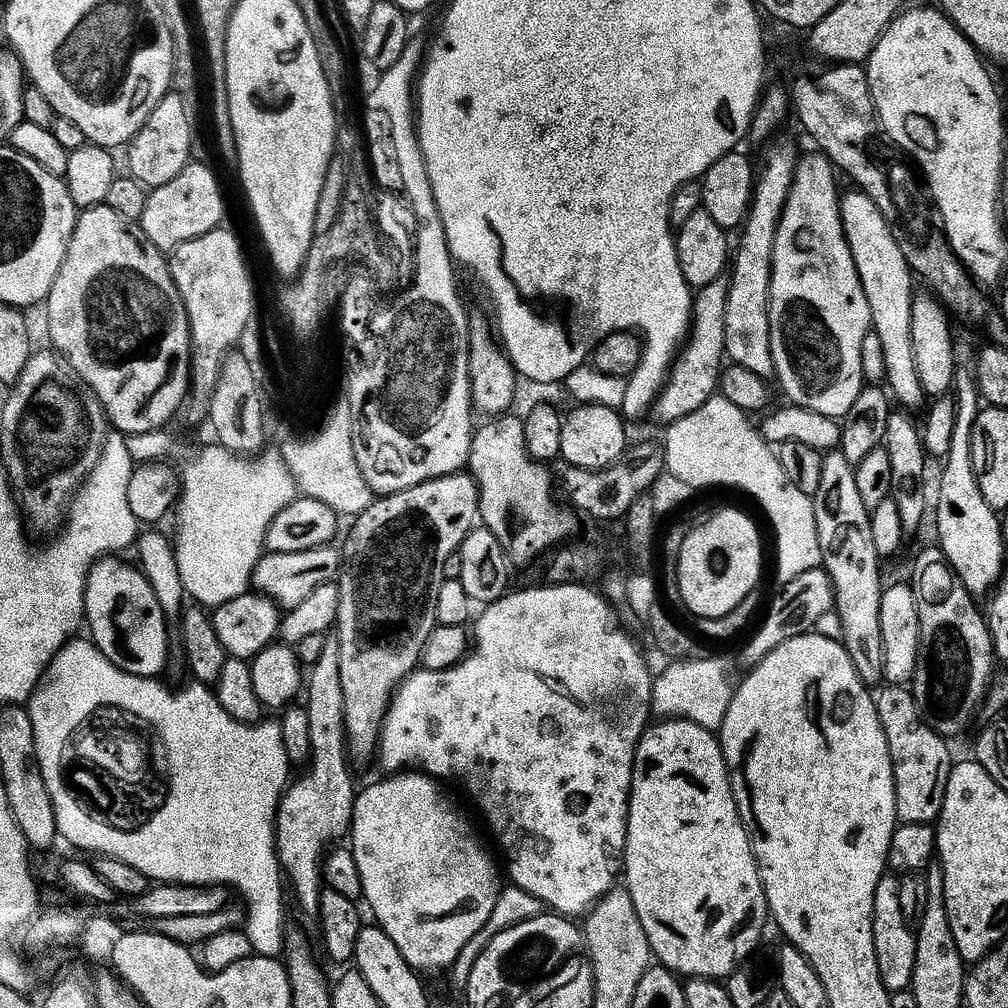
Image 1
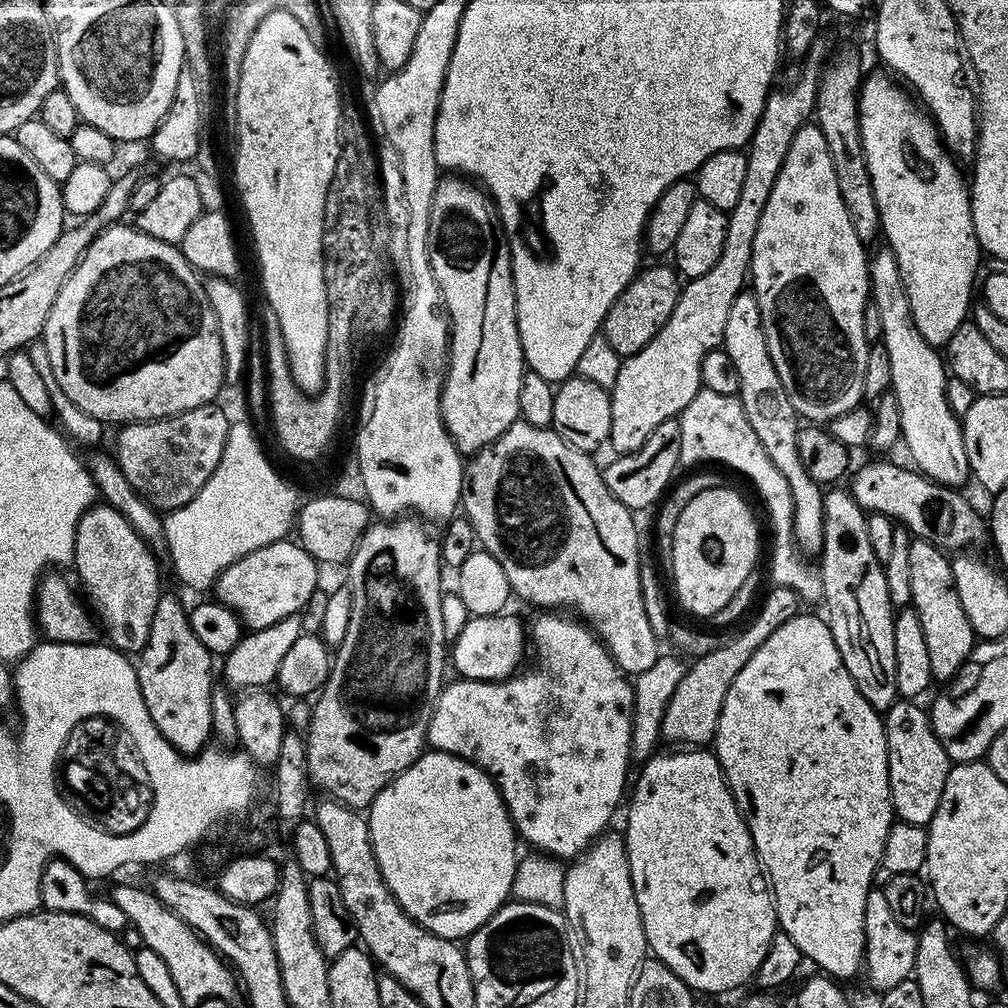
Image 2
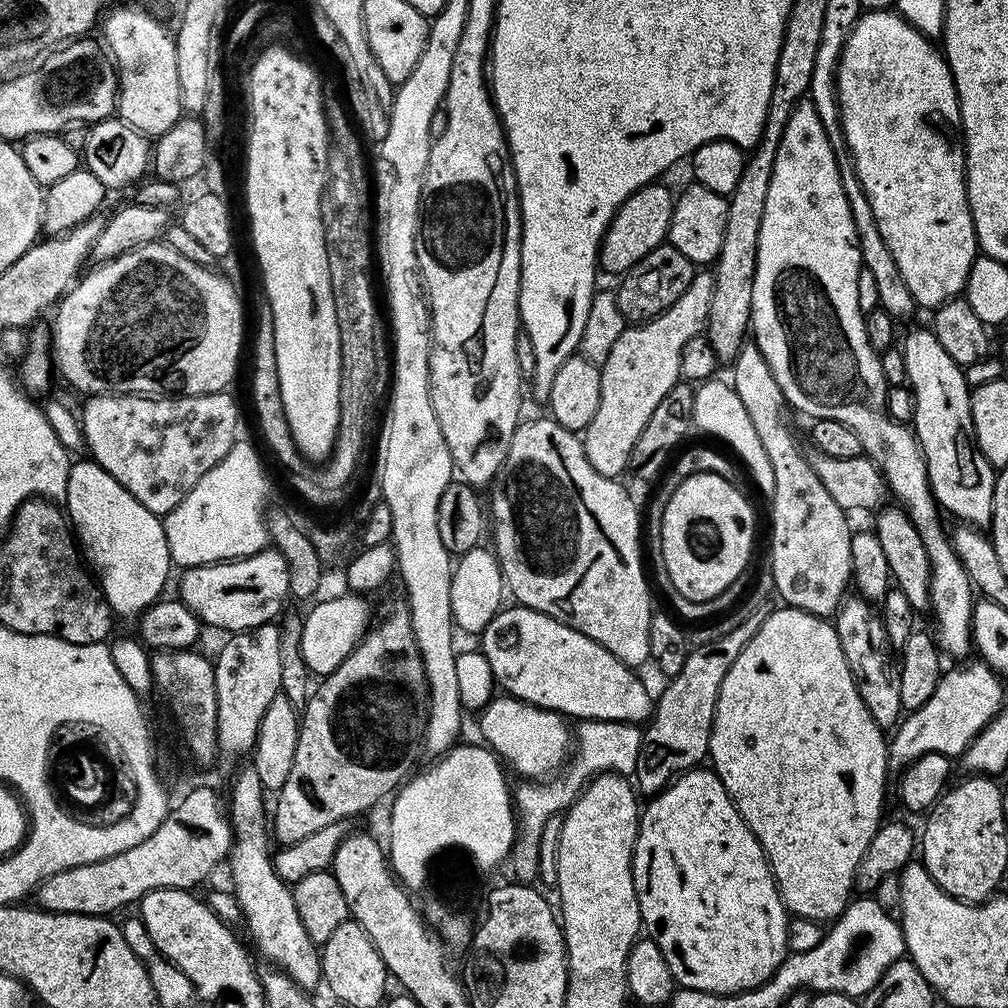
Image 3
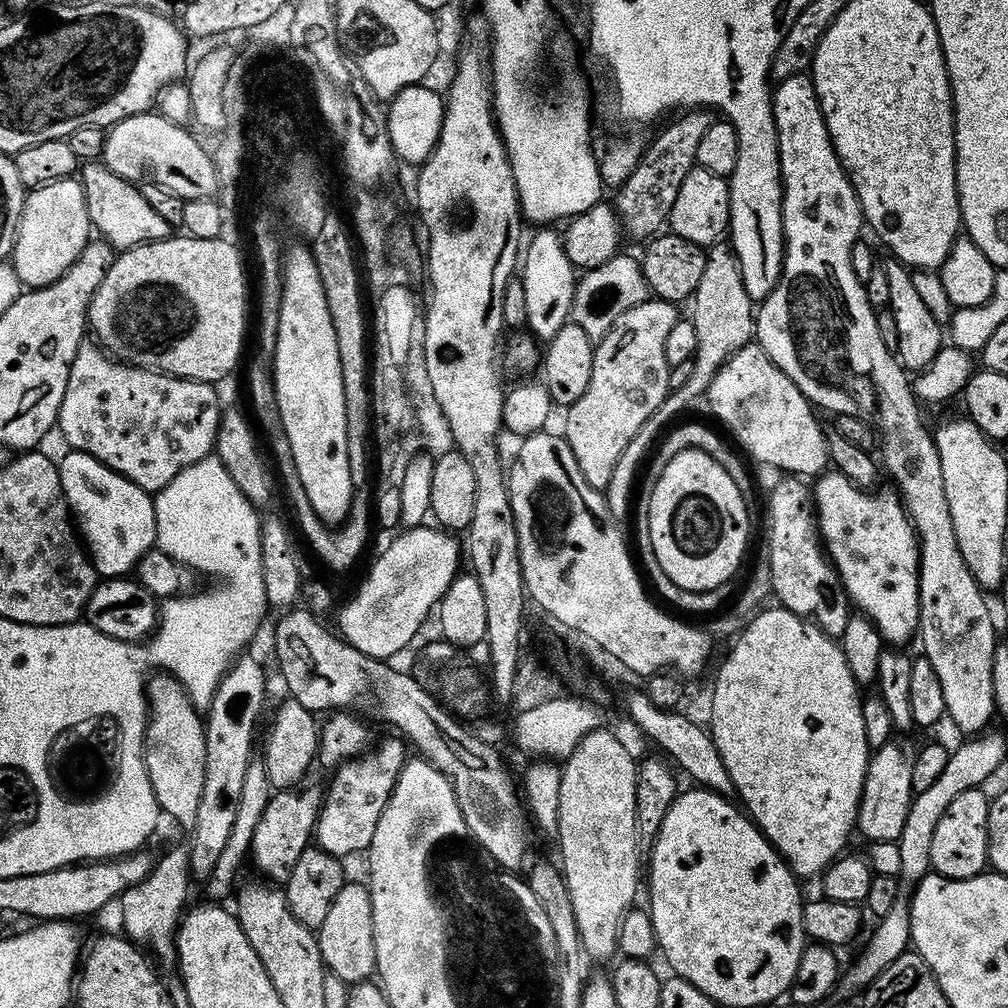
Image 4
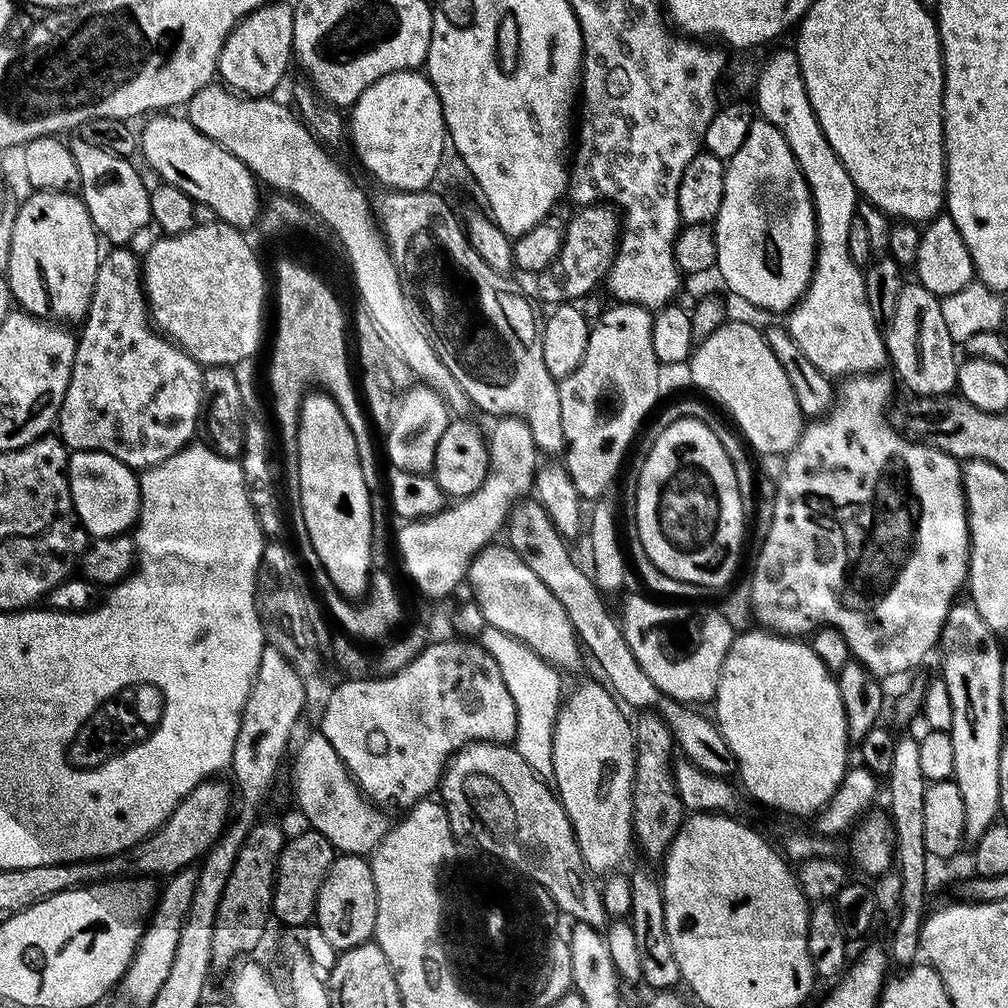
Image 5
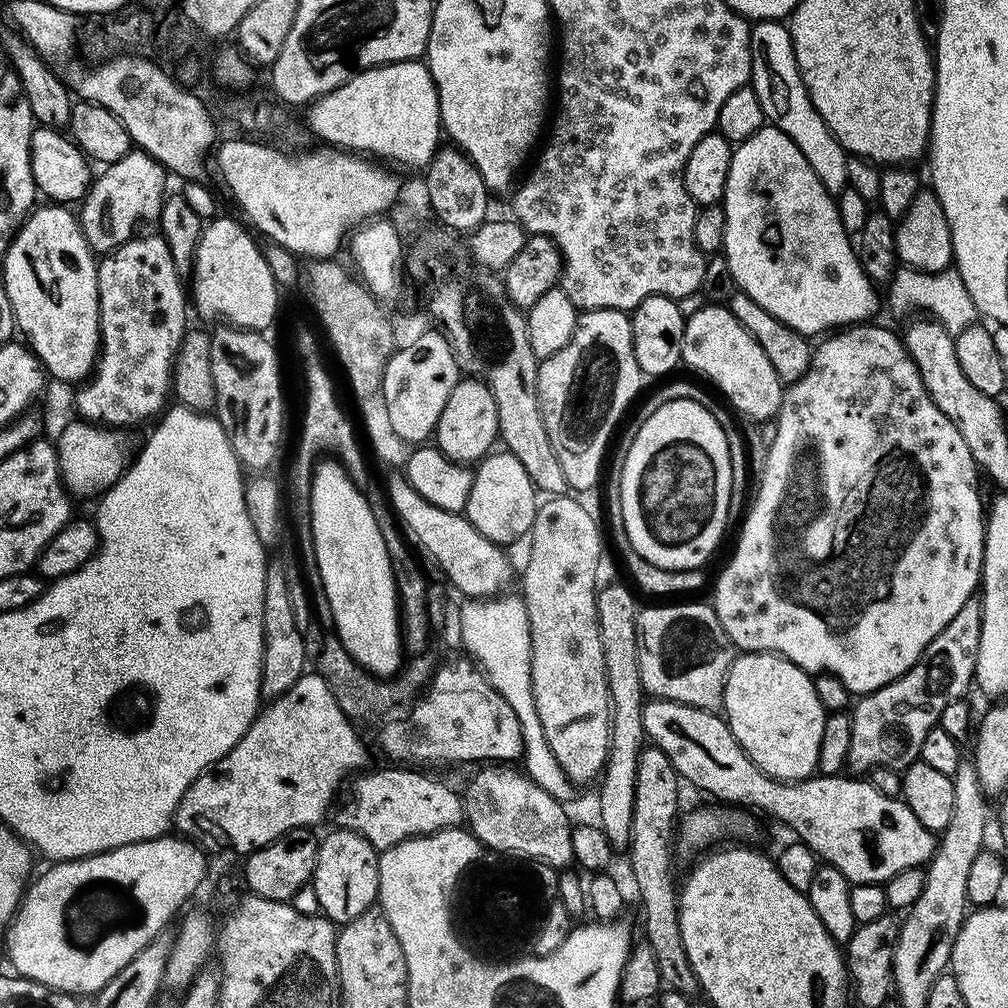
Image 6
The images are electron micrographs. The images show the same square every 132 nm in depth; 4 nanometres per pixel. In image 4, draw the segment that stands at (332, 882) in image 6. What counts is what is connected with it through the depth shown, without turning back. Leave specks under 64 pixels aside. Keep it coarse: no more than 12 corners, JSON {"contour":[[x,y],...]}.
{"contour":[[338,890],[318,930],[325,969],[351,986],[375,973],[372,903]]}

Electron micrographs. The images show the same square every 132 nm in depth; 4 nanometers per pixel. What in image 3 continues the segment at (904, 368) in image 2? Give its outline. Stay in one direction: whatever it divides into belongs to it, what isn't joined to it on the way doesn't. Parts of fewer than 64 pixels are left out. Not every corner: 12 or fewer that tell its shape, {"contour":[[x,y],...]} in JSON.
{"contour":[[931,327],[902,340],[932,495],[987,529],[997,469],[964,368]]}

